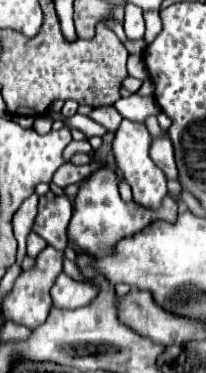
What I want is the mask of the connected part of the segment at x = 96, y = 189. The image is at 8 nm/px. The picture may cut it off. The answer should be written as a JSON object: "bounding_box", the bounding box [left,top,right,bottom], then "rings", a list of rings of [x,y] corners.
{"bounding_box":[68,170,178,258],"rings":[[[96,170],[86,184],[82,184],[80,192],[76,194],[76,210],[70,220],[70,232],[68,238],[72,238],[78,246],[82,246],[90,256],[94,258],[106,258],[116,252],[116,246],[124,238],[132,238],[142,228],[146,228],[154,220],[175,222],[178,216],[178,206],[170,196],[166,198],[166,204],[158,210],[140,208],[136,202],[124,202],[118,194],[118,182],[116,174],[112,170]]]}

